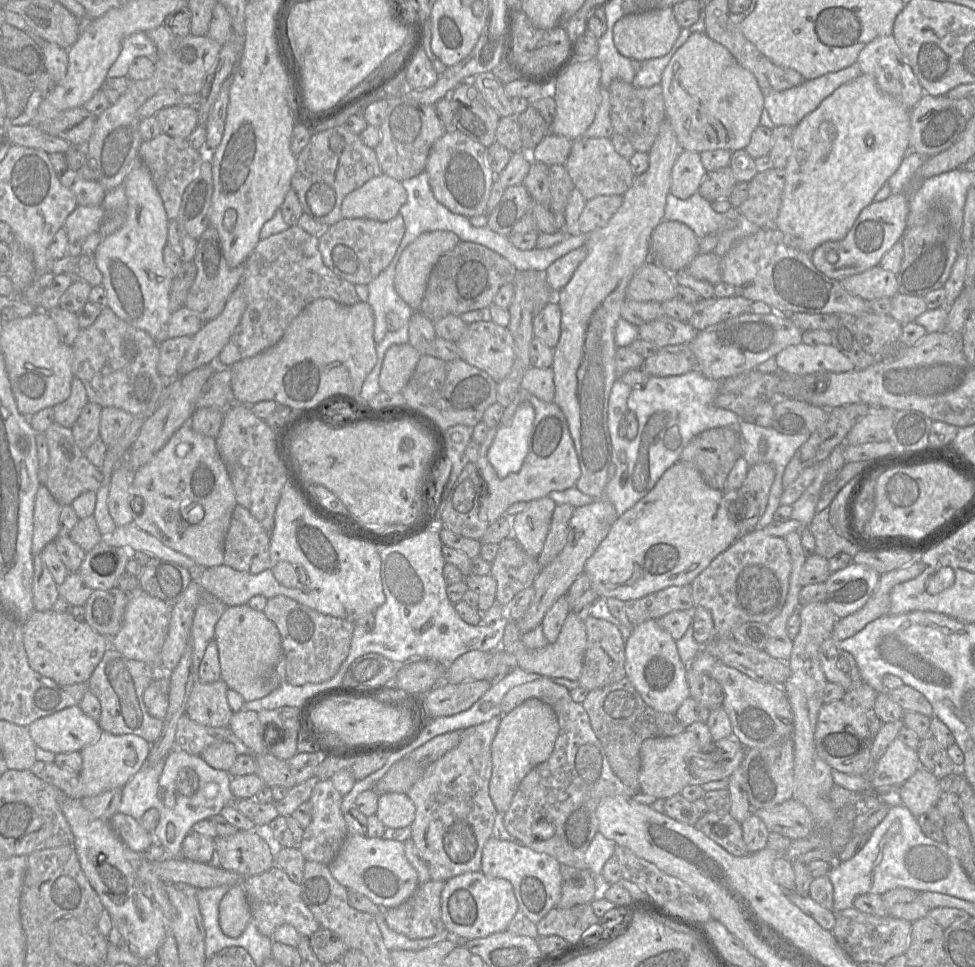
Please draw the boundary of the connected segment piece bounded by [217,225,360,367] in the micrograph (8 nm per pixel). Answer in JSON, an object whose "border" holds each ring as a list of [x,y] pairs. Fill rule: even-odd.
{"border":[[[298,225],[258,242],[246,262],[241,286],[247,306],[228,343],[218,355],[217,365],[231,367],[274,346],[299,313],[312,301],[330,298],[344,305],[360,301],[355,286],[325,266],[319,239]]]}

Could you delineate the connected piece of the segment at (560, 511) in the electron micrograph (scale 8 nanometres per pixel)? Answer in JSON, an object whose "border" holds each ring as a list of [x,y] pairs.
{"border":[[[569,504],[556,505],[543,549],[537,557],[541,568],[549,564],[565,547],[569,536],[569,521],[574,509]]]}

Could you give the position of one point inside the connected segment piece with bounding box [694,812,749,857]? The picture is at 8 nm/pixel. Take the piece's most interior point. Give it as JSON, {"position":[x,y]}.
{"position":[722,828]}

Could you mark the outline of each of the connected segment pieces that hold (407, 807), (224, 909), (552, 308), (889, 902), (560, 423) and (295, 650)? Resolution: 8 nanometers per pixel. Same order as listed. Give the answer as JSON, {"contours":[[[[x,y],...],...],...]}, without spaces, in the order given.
{"contours":[[[[405,793],[379,794],[376,816],[386,828],[410,826],[415,819],[415,806]]],[[[242,884],[231,886],[219,904],[219,924],[223,933],[237,938],[251,920],[252,914]]],[[[556,299],[534,315],[533,333],[550,348],[557,345],[561,334],[561,309]]],[[[894,888],[880,896],[889,916],[914,922],[926,918],[931,910],[919,900],[919,892],[910,888]]],[[[519,390],[514,400],[504,408],[498,425],[488,430],[484,441],[480,444],[475,465],[484,483],[482,496],[479,497],[478,517],[489,524],[503,516],[515,503],[529,503],[547,497],[550,492],[574,487],[581,475],[568,423],[561,409],[554,402],[543,402],[523,390]]],[[[286,596],[268,599],[263,613],[276,625],[281,635],[285,681],[292,686],[302,686],[307,683],[322,683],[335,676],[349,654],[355,622],[319,613]]]]}

